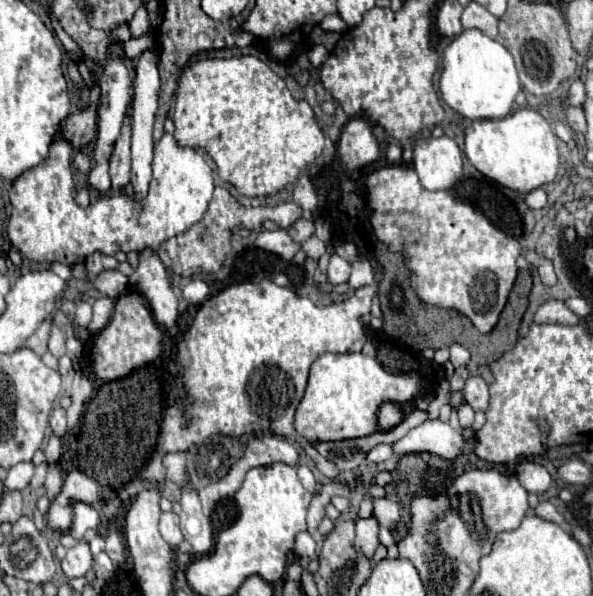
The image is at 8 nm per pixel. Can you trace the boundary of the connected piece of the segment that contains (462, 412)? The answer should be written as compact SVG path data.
M463 403L461 409L459 409L459 423L461 423L461 427L471 427L473 417L475 417L475 411L471 409L471 405Z

